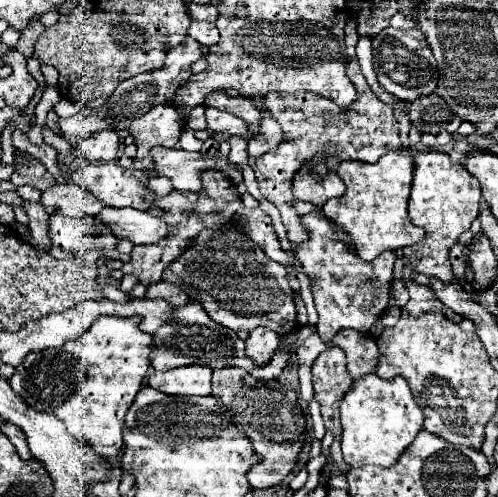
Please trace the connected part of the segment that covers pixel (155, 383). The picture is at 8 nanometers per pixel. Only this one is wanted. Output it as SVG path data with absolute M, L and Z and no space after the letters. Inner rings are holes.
M181 366L167 372L153 372L149 386L165 394L211 394L211 368L209 366Z

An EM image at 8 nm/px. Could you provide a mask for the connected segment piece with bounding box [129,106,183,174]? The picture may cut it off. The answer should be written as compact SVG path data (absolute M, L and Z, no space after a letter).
M155 106L141 118L135 118L129 126L129 134L135 138L137 156L133 168L147 174L151 172L149 150L153 146L175 148L183 130L181 116L171 106Z

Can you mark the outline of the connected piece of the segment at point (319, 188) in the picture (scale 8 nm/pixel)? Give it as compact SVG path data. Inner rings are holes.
M317 154L309 162L305 162L293 176L293 196L295 200L311 202L315 206L323 206L329 198L337 198L345 194L345 184L337 176L339 158L329 154Z

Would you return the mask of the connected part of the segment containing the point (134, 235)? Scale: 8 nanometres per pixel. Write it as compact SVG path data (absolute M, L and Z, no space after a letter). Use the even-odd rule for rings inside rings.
M103 208L95 218L101 224L109 226L113 236L131 240L133 244L153 244L153 242L159 242L167 234L167 224L161 218L155 218L147 212L139 212L139 210L133 210L133 208Z

